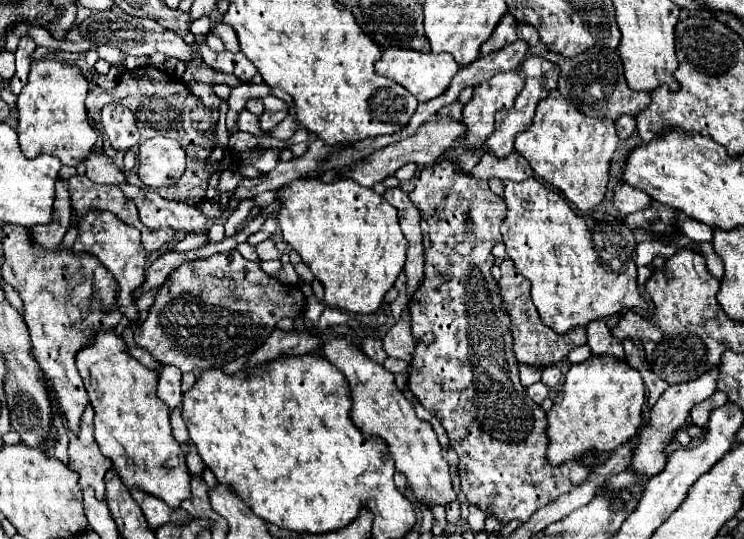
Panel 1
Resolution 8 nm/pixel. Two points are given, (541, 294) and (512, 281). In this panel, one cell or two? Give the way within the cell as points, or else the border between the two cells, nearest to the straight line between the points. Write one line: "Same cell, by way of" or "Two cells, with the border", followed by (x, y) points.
Two cells, with the border (506, 258), (510, 259), (515, 269), (530, 281), (531, 299), (535, 307), (537, 307), (541, 321), (547, 327), (550, 327), (550, 330), (555, 332)

